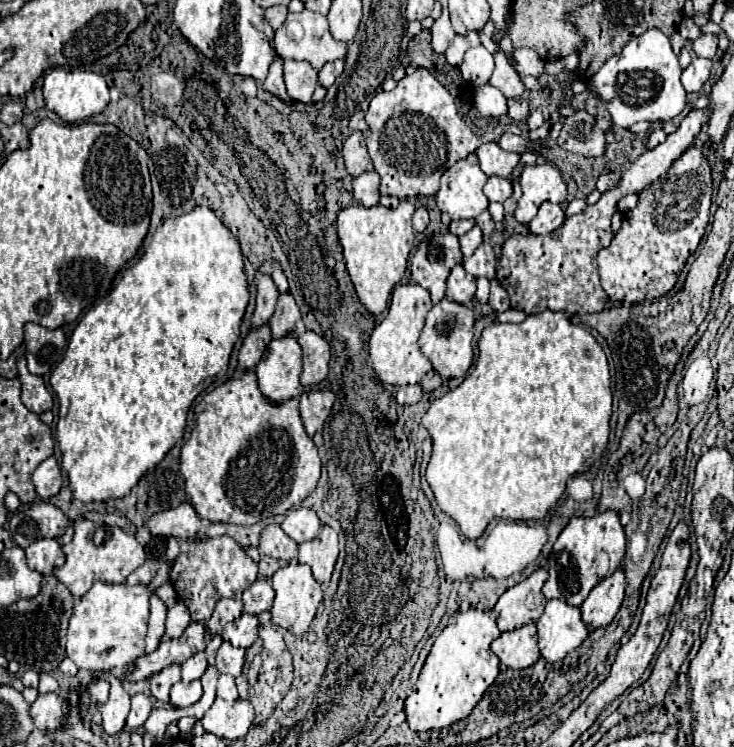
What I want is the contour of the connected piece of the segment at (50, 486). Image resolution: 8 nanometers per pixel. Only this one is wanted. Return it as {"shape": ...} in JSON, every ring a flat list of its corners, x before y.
{"shape":[[51,455,49,459,45,459,33,473,33,483,35,483,35,491,41,499,49,499,53,495,59,493,61,489,61,471,57,465,57,459]]}

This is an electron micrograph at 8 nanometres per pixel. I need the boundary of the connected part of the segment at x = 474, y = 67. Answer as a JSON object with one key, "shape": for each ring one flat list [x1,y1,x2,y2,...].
{"shape":[[483,45,469,49,465,53,461,73,463,73,463,79,473,83,475,87,487,85,489,77,493,73,493,55]]}

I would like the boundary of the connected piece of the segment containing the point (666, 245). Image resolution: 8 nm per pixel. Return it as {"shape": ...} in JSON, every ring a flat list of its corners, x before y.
{"shape":[[699,147,687,149,667,171,665,181,659,179,657,185,639,193,639,201,637,201,635,209,631,209,629,213,623,215,623,225,621,225,619,233,613,237,611,245,599,251,601,285,611,301,641,303,645,299,659,299,673,289,679,273,685,267,687,257,697,249,701,237,705,235,705,227,709,223,711,193,713,193,711,165]]}

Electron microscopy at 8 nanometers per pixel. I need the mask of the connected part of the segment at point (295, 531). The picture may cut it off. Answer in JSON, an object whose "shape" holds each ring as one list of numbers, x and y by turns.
{"shape":[[299,507,299,509,291,509,285,517,285,521,281,523,281,529,297,543,305,543,305,541,313,541,319,535,321,523,319,517,313,509,307,507]]}

